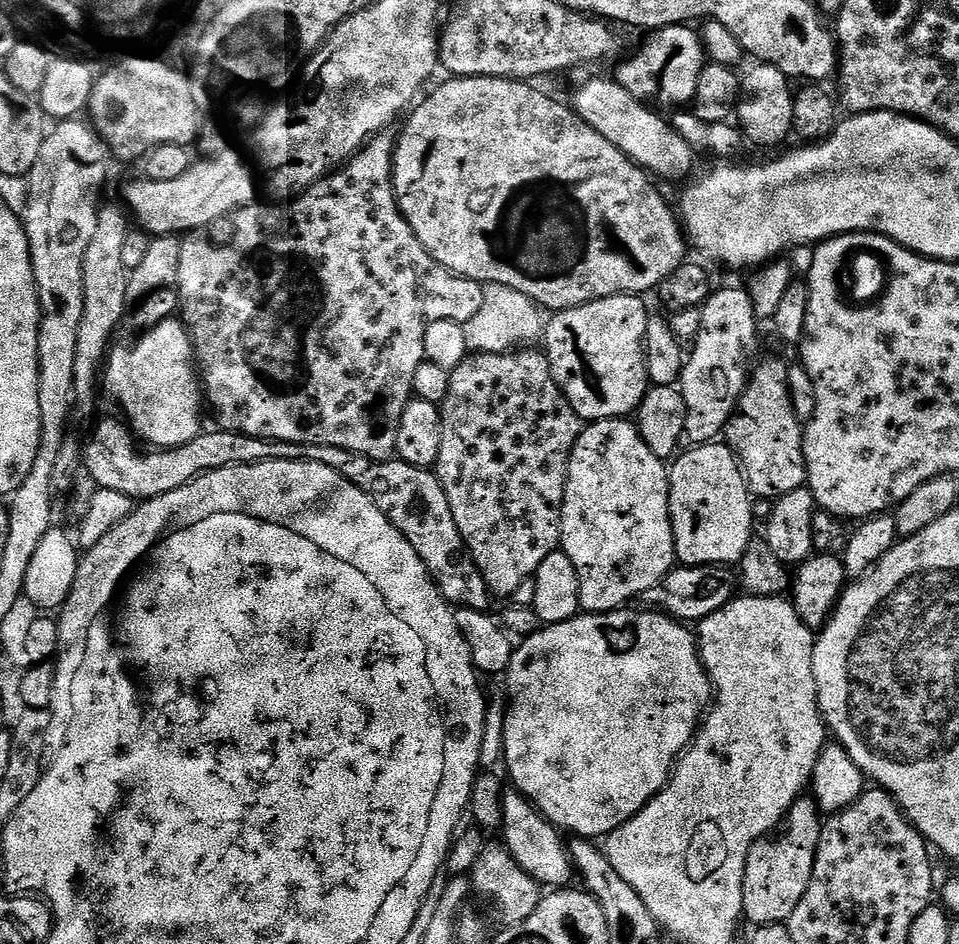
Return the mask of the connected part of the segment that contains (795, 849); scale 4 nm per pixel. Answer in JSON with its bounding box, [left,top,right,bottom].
[744,798,822,926]

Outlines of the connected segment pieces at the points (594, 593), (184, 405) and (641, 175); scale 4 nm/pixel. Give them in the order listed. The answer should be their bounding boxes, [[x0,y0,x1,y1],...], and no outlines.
[[560,419,677,614],[102,318,204,448],[392,76,690,313]]

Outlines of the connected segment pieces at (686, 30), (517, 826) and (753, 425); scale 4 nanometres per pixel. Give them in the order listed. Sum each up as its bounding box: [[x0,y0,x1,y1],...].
[[614,23,706,110],[501,790,574,890],[722,360,808,502]]

